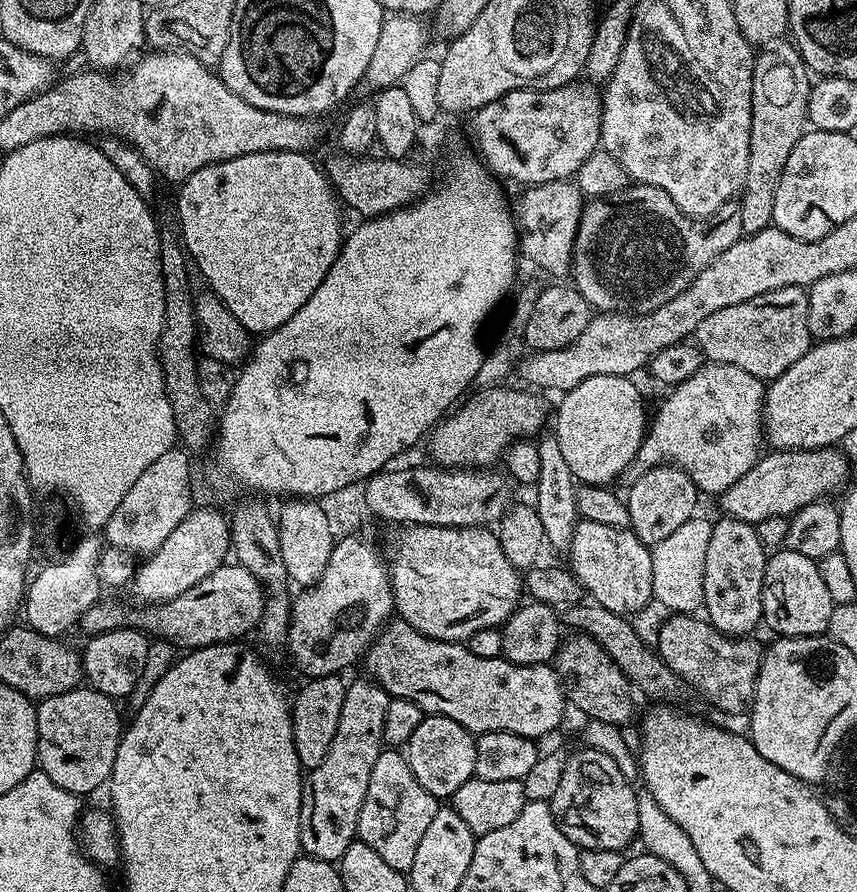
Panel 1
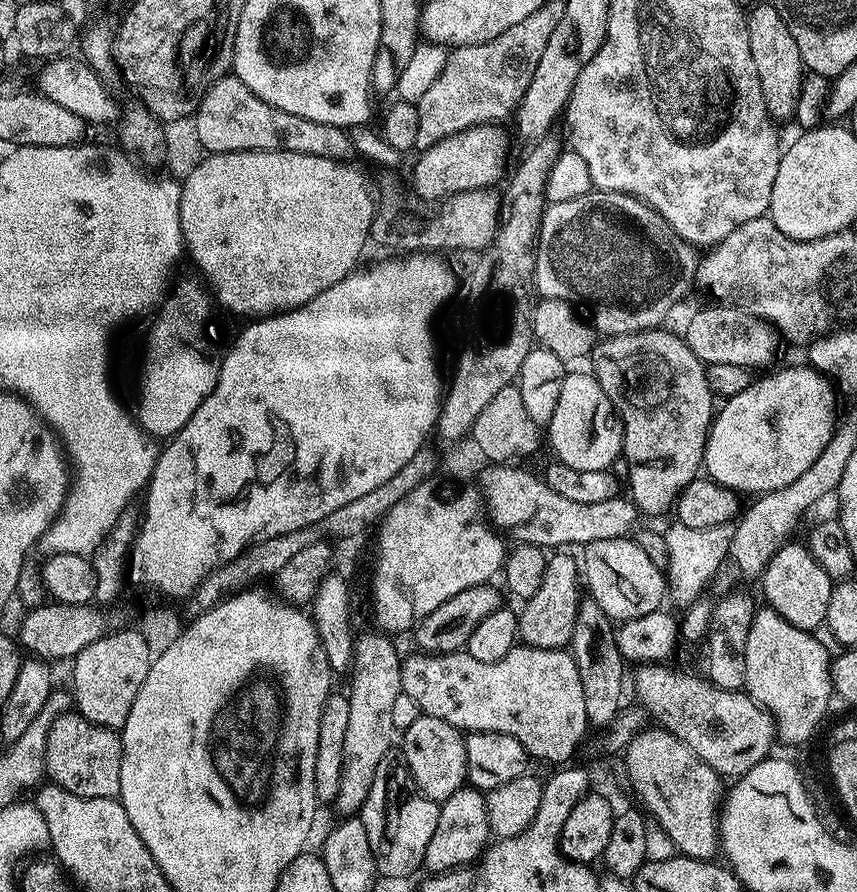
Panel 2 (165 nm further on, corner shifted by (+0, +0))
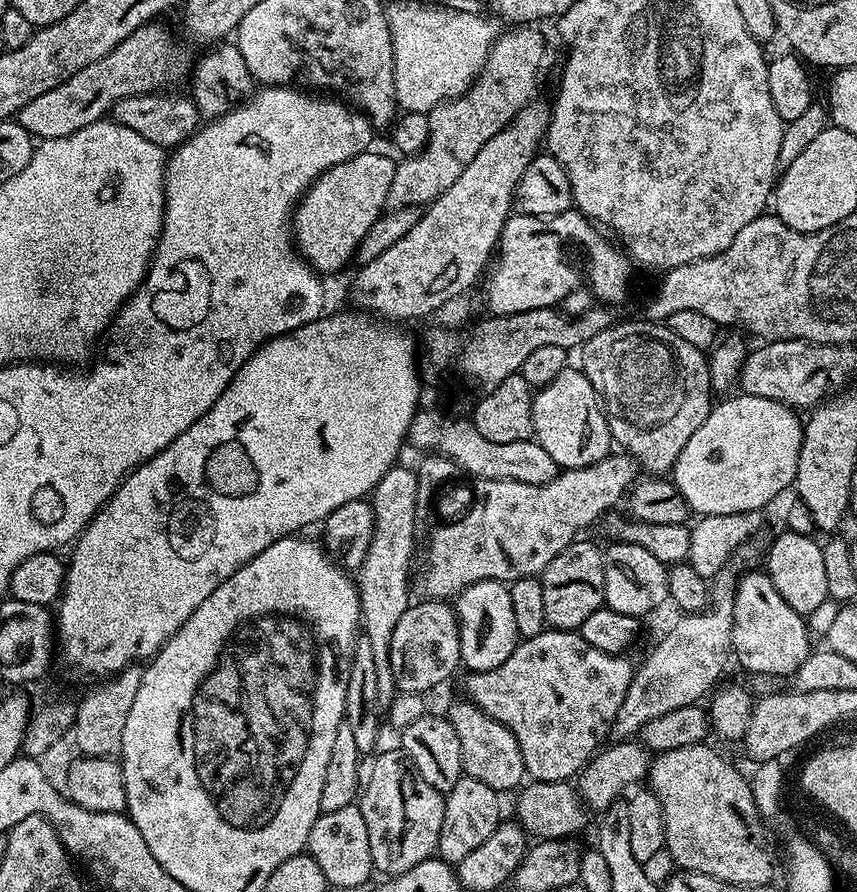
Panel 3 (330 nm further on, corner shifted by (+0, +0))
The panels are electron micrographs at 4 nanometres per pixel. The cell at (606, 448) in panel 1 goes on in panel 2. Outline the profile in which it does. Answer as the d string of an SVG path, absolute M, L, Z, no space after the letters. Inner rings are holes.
M569 371L562 382L562 394L558 394L558 407L554 409L554 418L546 425L546 440L552 443L556 451L555 459L566 466L574 466L574 470L609 471L615 460L619 461L624 447L624 429L620 426L620 417L612 407L610 398L596 381L595 375L584 372Z

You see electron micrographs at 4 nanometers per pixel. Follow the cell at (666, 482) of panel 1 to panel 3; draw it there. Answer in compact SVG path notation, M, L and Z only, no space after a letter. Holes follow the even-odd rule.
M647 318L632 320L629 324L613 323L611 328L594 334L590 342L579 349L578 361L584 377L592 383L608 418L612 439L621 444L623 451L648 474L668 474L682 454L682 446L690 442L690 434L706 422L714 407L712 379L708 369L708 356L701 349L690 346L668 329L667 323Z

